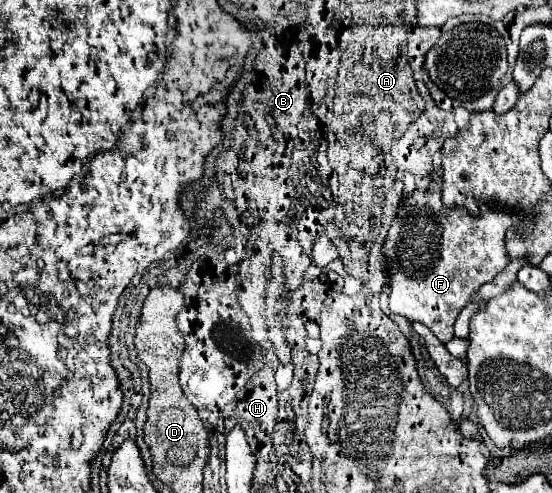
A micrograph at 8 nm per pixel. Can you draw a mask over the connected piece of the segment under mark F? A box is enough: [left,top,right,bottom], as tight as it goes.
[384,166,510,344]

